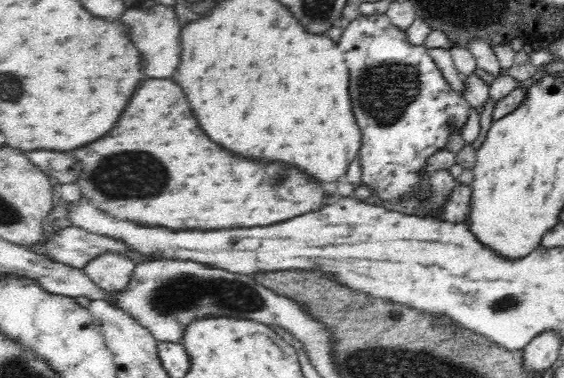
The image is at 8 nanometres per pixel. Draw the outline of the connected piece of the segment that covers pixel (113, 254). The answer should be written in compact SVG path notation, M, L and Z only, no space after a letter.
M108 250L91 259L84 268L96 284L113 292L126 287L136 266L144 261L144 256L134 258L122 250Z

